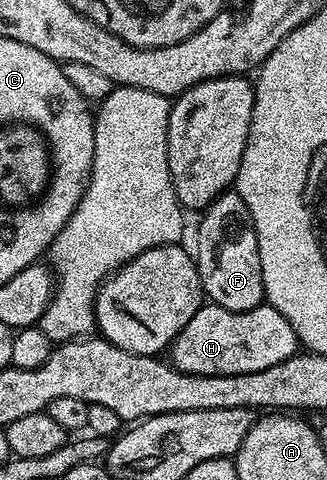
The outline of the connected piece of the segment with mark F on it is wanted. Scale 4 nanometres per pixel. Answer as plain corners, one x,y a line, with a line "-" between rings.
238,191
222,193
202,210
199,221
199,238
195,241
193,256
199,269
206,300
234,313
253,311
264,304
261,251
257,243
257,231

